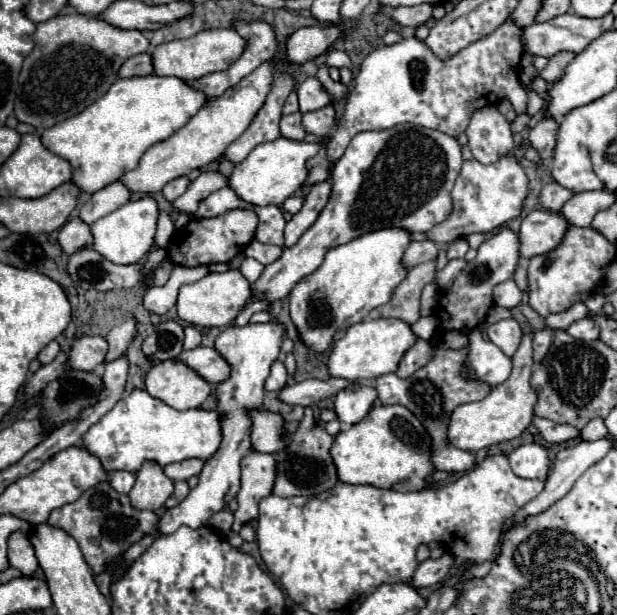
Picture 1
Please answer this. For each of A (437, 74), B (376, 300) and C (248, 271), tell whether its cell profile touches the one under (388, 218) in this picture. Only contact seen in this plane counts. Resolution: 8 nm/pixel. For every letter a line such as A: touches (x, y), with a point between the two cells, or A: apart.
A: touches (388, 129)
B: touches (376, 230)
C: touches (259, 276)

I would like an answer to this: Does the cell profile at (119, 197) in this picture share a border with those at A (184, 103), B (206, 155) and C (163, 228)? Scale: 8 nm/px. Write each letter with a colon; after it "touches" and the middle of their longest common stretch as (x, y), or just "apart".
A: touches (102, 187)
B: touches (126, 187)
C: apart

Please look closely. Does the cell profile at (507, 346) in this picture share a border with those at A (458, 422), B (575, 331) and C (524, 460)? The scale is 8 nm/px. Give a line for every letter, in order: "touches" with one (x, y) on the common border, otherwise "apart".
A: touches (518, 345)
B: apart
C: apart

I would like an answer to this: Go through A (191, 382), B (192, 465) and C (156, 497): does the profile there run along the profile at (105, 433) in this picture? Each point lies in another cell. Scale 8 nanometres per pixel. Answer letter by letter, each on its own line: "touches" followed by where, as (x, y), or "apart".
A: touches (167, 403)
B: touches (184, 459)
C: touches (149, 461)

